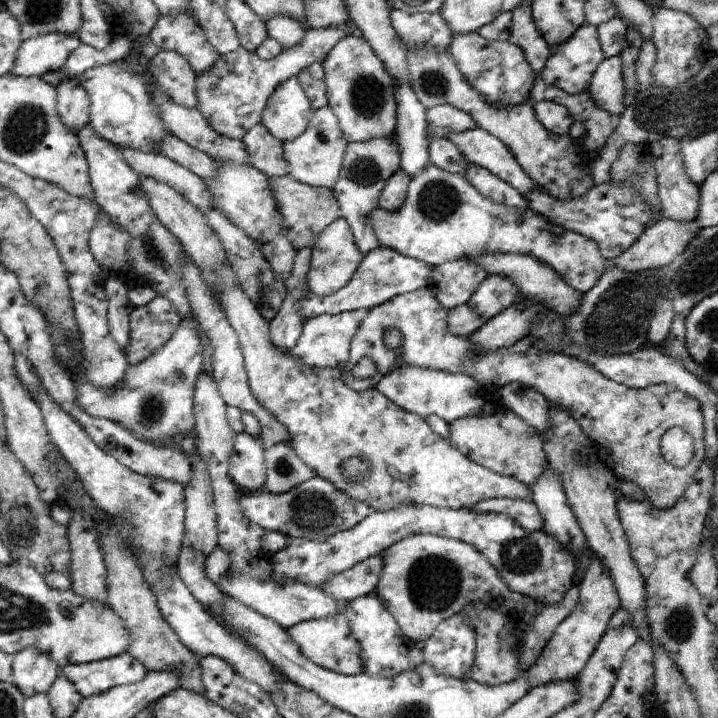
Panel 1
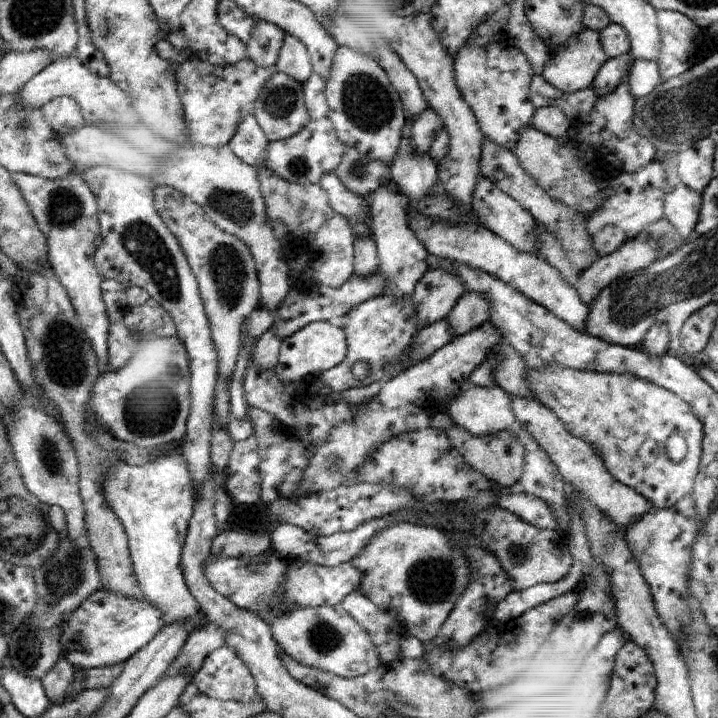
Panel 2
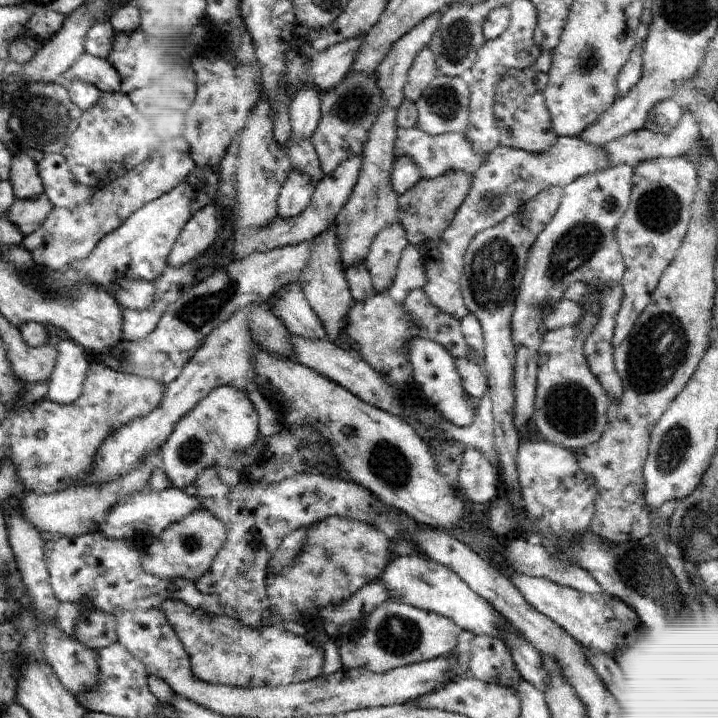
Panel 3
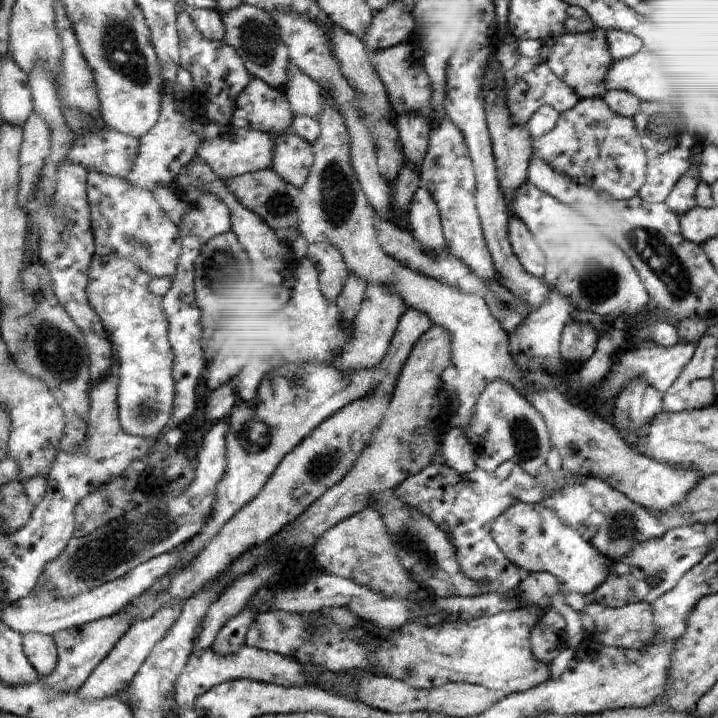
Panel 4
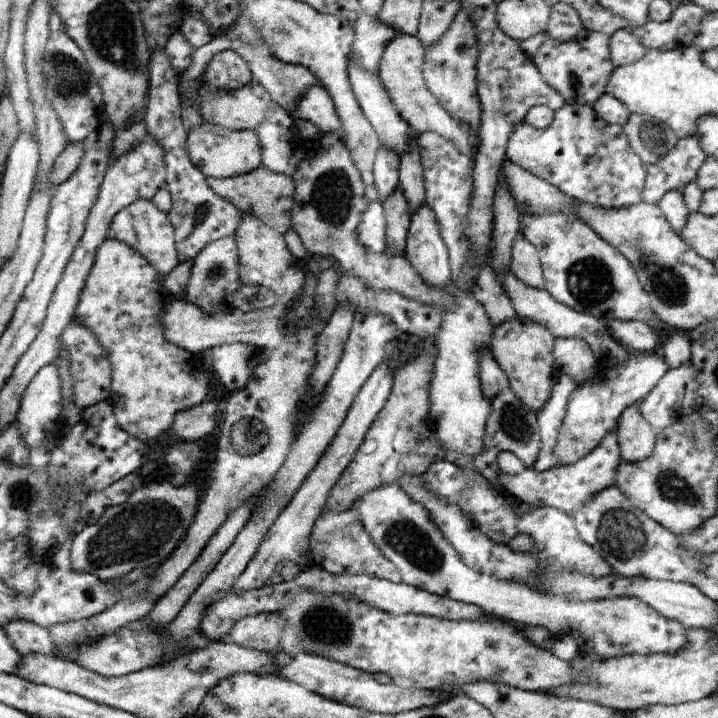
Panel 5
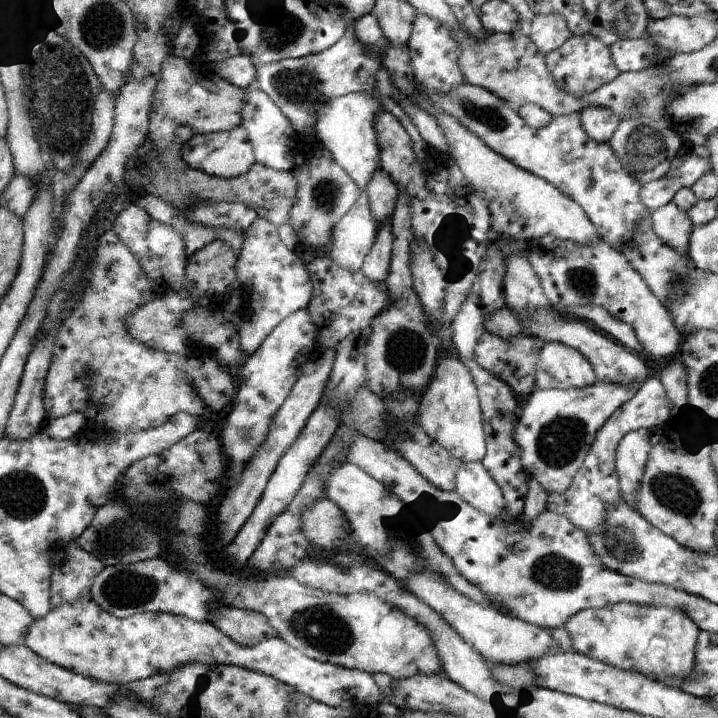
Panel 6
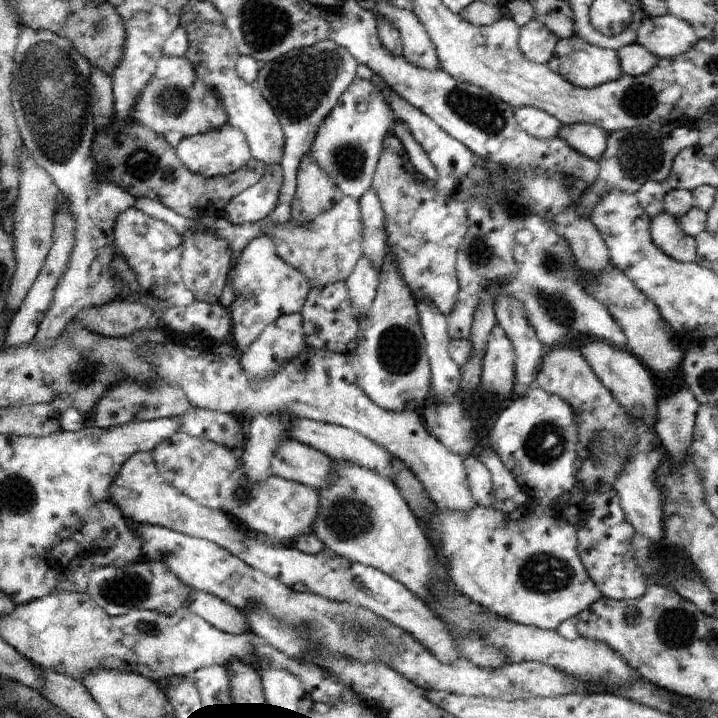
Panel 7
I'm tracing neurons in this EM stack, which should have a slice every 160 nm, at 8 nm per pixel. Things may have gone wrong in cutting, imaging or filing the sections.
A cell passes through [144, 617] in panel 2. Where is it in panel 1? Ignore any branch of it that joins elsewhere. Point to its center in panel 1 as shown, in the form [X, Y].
[11, 603]

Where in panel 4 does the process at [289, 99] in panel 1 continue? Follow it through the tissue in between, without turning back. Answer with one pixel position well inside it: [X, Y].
[263, 108]

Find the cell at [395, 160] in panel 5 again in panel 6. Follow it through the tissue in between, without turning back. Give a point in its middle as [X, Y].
[383, 194]

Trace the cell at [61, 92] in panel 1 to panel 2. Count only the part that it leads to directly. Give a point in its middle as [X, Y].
[65, 115]

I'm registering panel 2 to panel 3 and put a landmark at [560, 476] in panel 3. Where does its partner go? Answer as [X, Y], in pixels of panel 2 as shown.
[157, 476]

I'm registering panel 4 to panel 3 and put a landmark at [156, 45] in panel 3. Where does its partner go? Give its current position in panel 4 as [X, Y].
[561, 45]

